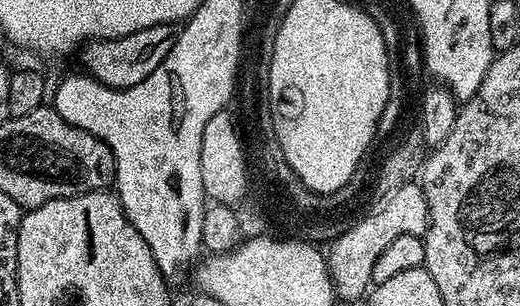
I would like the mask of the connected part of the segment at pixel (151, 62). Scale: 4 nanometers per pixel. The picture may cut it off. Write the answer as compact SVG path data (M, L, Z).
M157 24L115 40L88 40L80 49L82 64L86 67L83 69L109 88L131 88L136 82L144 82L144 78L168 58L168 50L172 50L178 33L173 24Z

